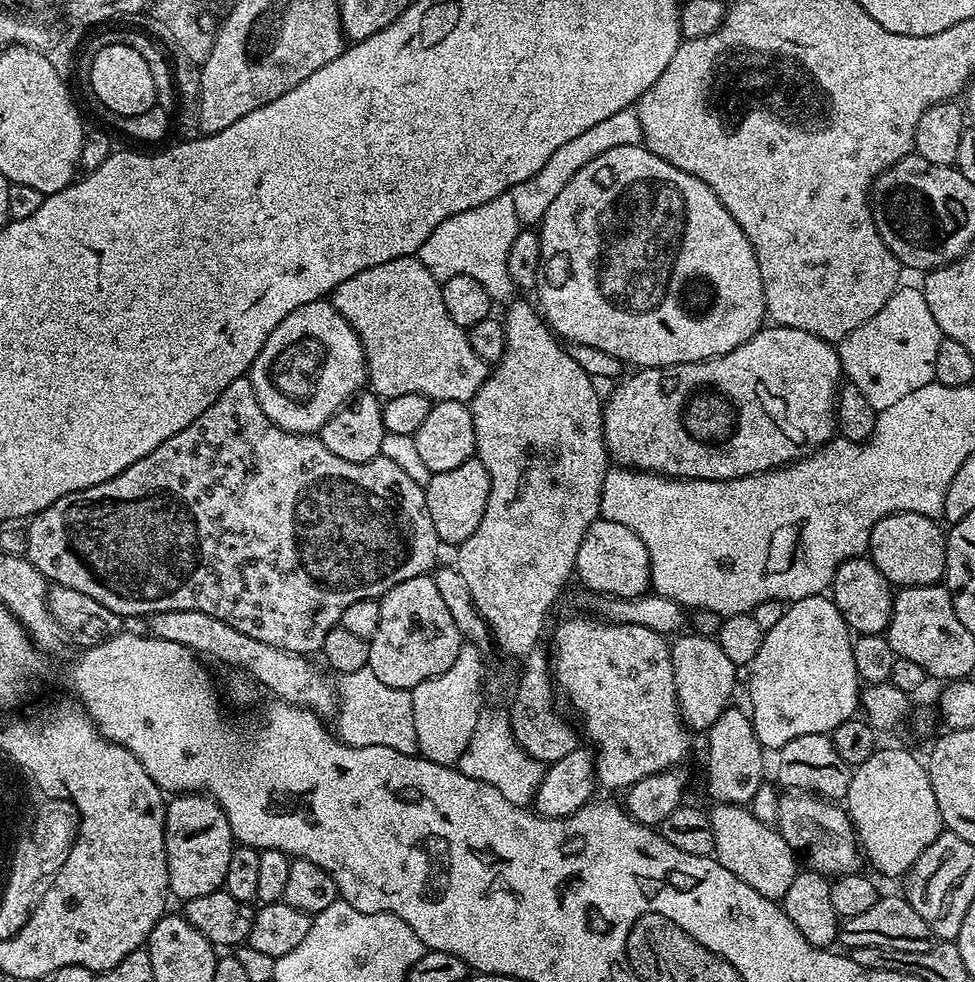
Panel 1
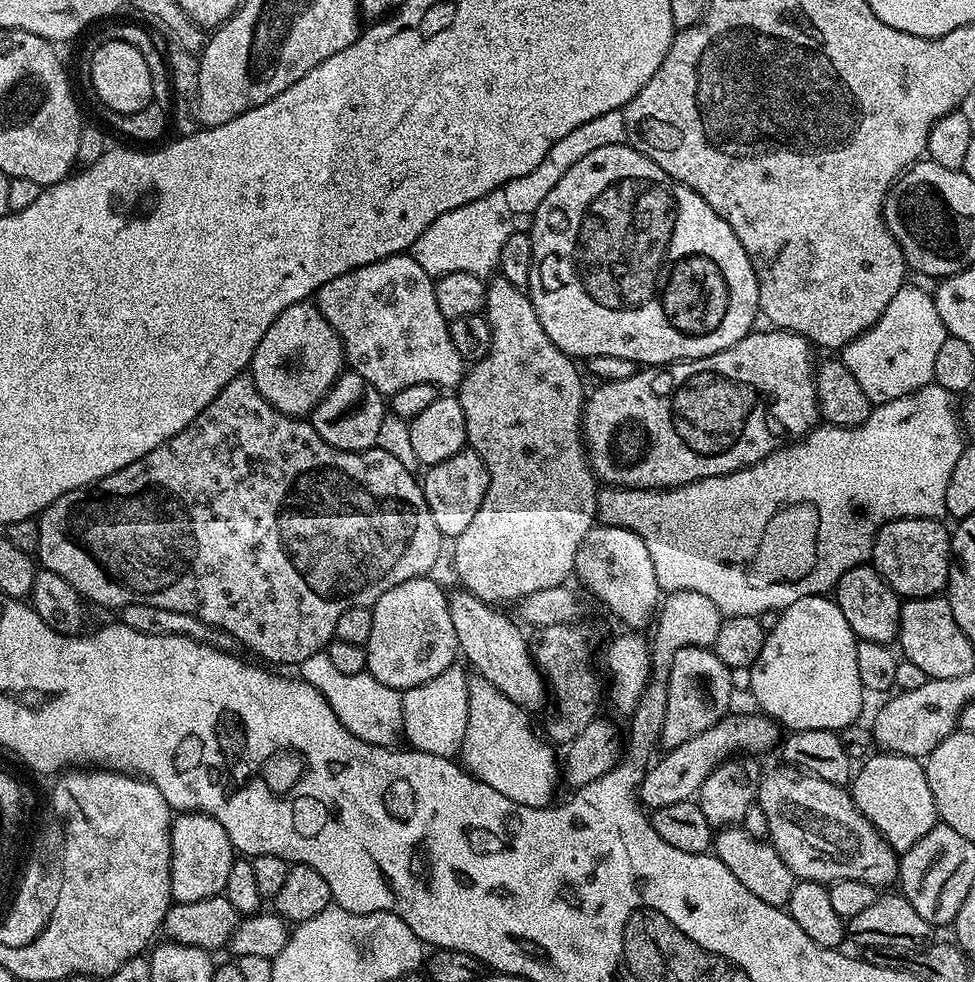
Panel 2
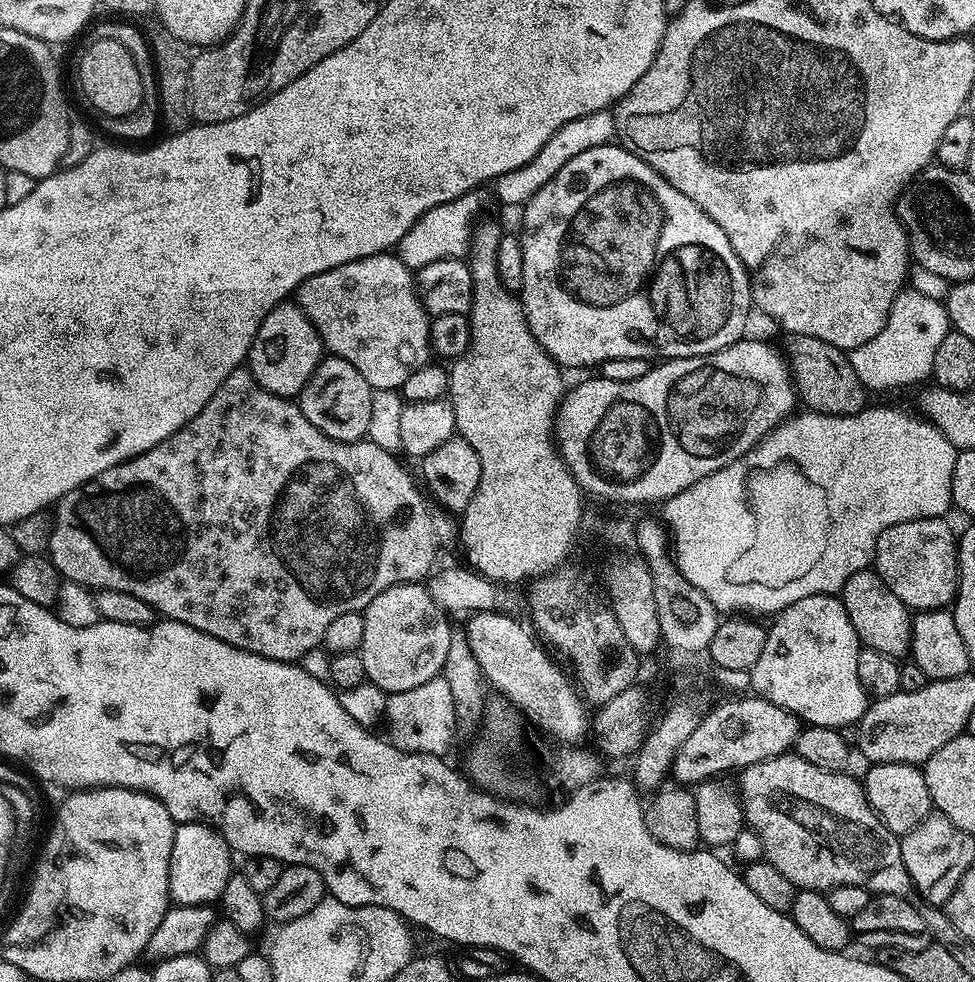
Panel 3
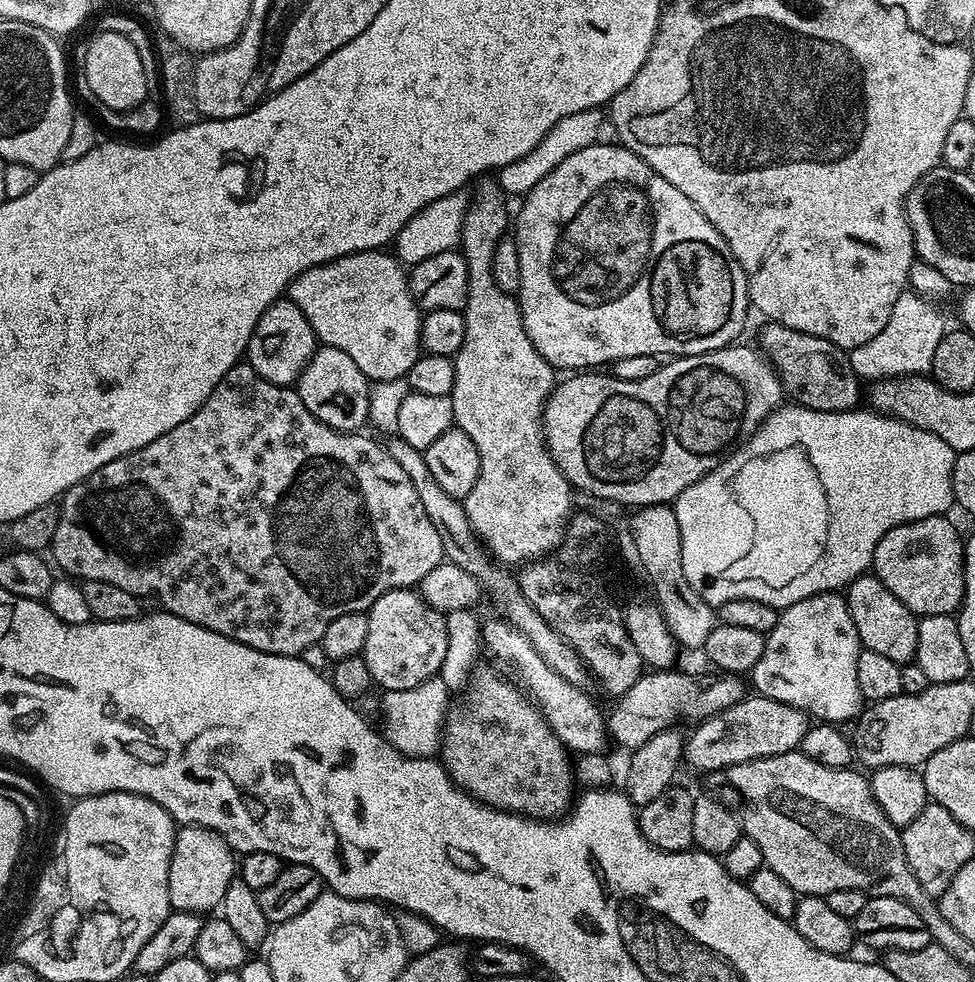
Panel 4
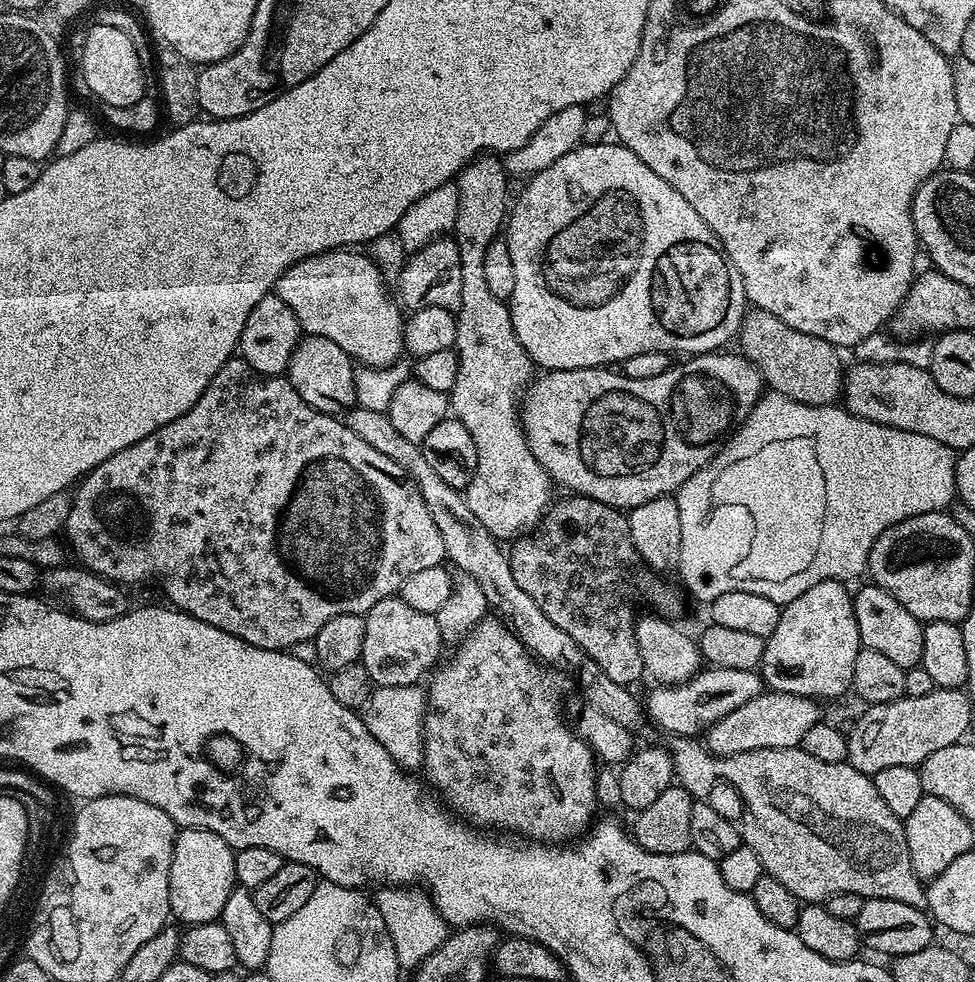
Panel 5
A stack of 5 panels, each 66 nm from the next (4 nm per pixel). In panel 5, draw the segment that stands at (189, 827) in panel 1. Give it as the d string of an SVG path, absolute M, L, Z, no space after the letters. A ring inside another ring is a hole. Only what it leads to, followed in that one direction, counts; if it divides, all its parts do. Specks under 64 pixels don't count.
M180 828L170 862L169 913L184 926L214 924L226 906L226 898L237 887L234 874L236 852L218 834L201 828Z

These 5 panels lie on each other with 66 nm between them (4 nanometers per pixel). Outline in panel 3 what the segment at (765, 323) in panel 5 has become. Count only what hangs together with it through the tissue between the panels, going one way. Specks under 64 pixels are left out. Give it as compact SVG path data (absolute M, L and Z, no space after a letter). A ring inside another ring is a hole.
M797 336L791 341L792 356L790 352L790 367L796 386L799 403L805 409L831 416L853 416L866 407L866 389L864 383L854 374L854 367L849 360L849 353L838 346L830 346L830 342L822 342L822 338Z

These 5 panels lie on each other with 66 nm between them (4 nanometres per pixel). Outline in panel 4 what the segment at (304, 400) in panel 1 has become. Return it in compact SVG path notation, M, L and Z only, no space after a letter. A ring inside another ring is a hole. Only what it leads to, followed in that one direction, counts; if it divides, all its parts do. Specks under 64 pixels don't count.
M287 298L274 301L258 318L258 326L248 343L246 362L262 378L274 384L292 386L297 383L300 372L310 362L318 349L318 341L310 322L294 306L294 302Z

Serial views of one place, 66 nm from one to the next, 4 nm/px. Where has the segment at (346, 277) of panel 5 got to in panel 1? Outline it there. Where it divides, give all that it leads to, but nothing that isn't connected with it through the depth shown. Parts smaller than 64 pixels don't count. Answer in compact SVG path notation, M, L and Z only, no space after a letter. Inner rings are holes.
M403 256L402 258L394 258L390 262L382 262L382 266L370 266L370 270L362 270L362 274L354 274L354 278L346 278L346 282L342 282L332 291L330 299L334 310L338 310L338 314L342 314L342 318L346 318L346 322L350 322L350 326L356 331L362 342L364 359L368 361L367 383L376 396L398 398L398 394L422 394L430 397L434 402L438 400L471 402L476 391L482 386L484 379L488 377L489 365L484 359L476 355L474 346L470 346L467 331L460 328L458 322L454 322L454 318L450 318L450 314L446 310L446 302L442 302L440 286L441 281L436 280L434 274L430 274L430 270L426 270L426 266L422 266L422 262L416 256Z

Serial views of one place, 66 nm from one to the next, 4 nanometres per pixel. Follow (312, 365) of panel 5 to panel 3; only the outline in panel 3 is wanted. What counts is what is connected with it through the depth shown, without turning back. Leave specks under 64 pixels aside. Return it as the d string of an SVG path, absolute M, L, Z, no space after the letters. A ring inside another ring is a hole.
M340 356L325 357L301 392L298 403L310 422L335 441L365 439L372 418L374 389L350 362Z

